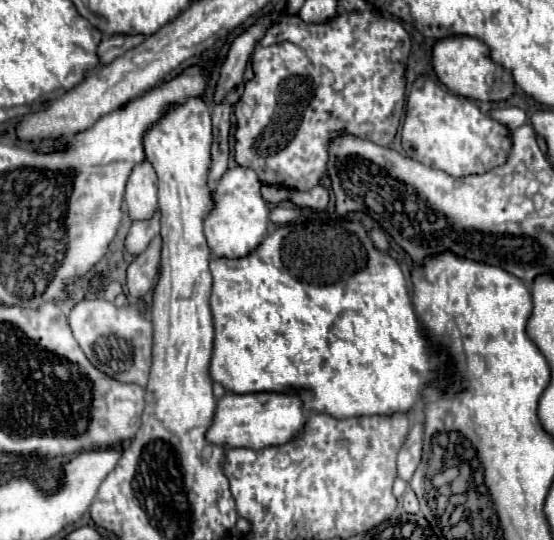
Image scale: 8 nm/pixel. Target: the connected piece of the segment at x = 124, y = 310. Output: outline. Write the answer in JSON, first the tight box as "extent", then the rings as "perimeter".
{"extent":[69,299,153,387],"perimeter":[[[83,299],[69,313],[69,327],[85,357],[105,375],[121,381],[147,387],[153,351],[153,325],[131,305],[117,309],[105,299]]]}

